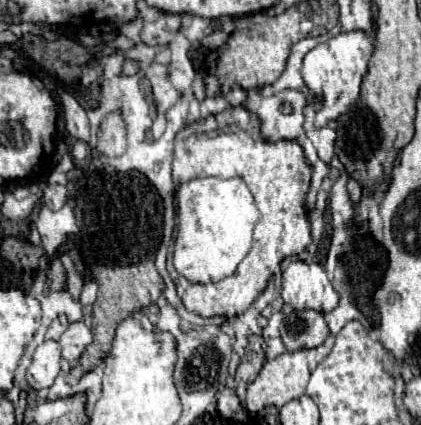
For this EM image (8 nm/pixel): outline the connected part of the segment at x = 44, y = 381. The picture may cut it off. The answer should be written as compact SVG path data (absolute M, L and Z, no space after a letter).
M50 339L36 347L26 379L32 389L40 391L44 387L50 387L58 373L60 373L60 345L58 341Z

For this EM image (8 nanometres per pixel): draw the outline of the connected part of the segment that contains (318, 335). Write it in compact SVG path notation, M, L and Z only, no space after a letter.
M312 309L292 311L280 325L280 337L288 351L318 347L326 341L328 335L330 335L330 329L322 313Z

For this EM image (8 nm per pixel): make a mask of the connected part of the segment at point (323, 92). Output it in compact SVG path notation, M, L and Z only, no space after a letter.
M362 31L342 33L326 43L316 45L302 63L302 77L312 91L312 95L322 97L322 109L316 113L314 127L322 129L330 119L338 119L346 113L352 103L356 103L360 95L360 81L364 71L368 71L368 59L372 55L372 35L364 35Z

